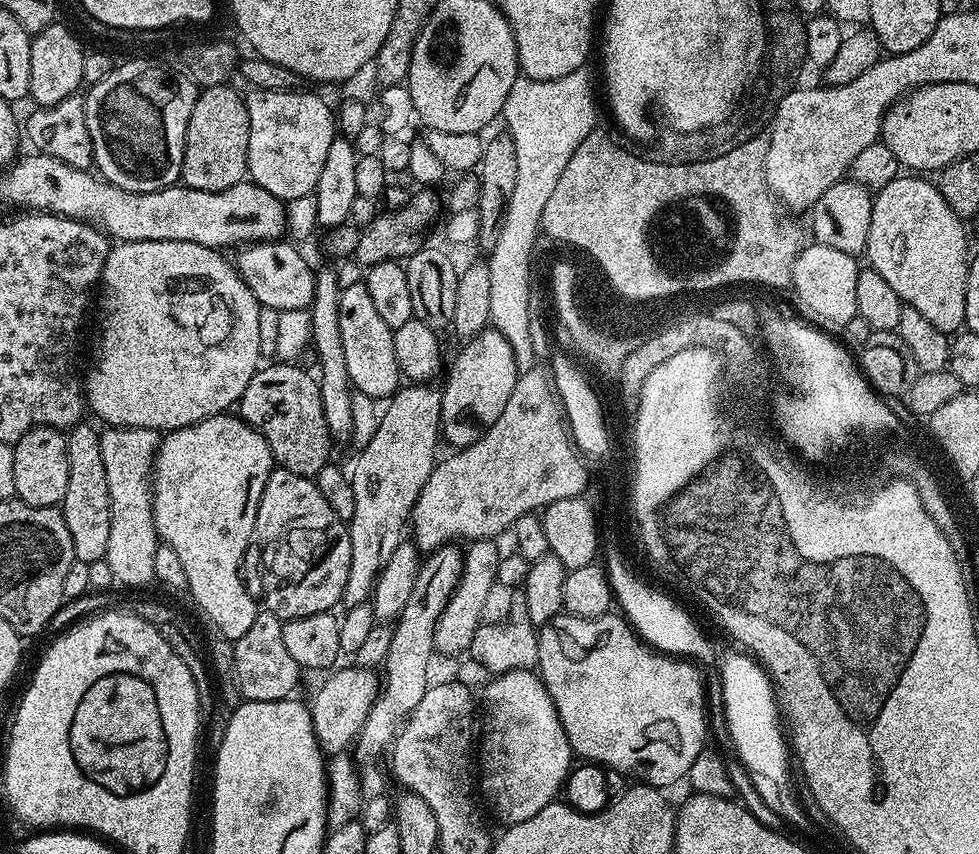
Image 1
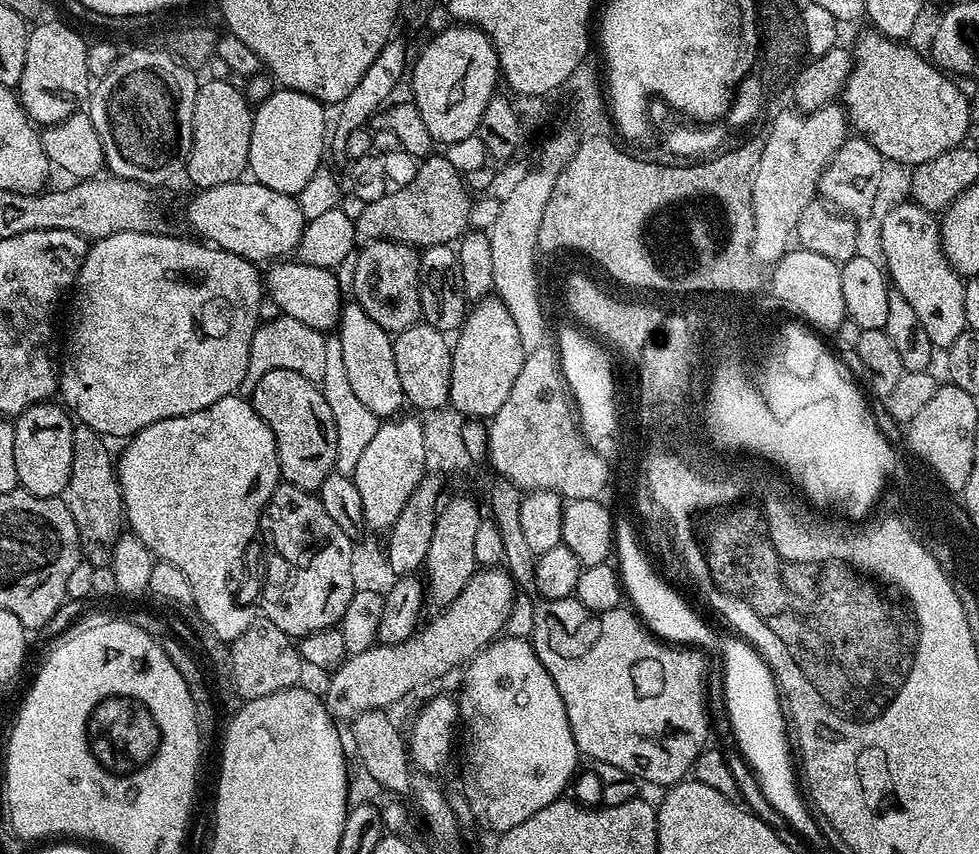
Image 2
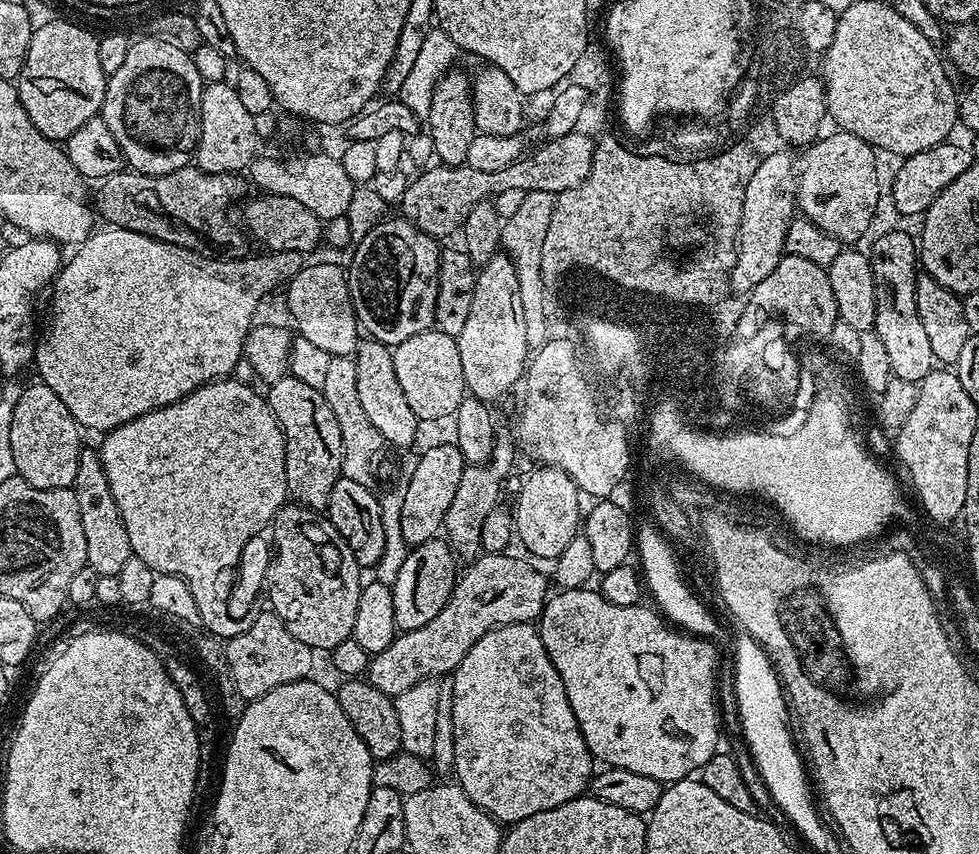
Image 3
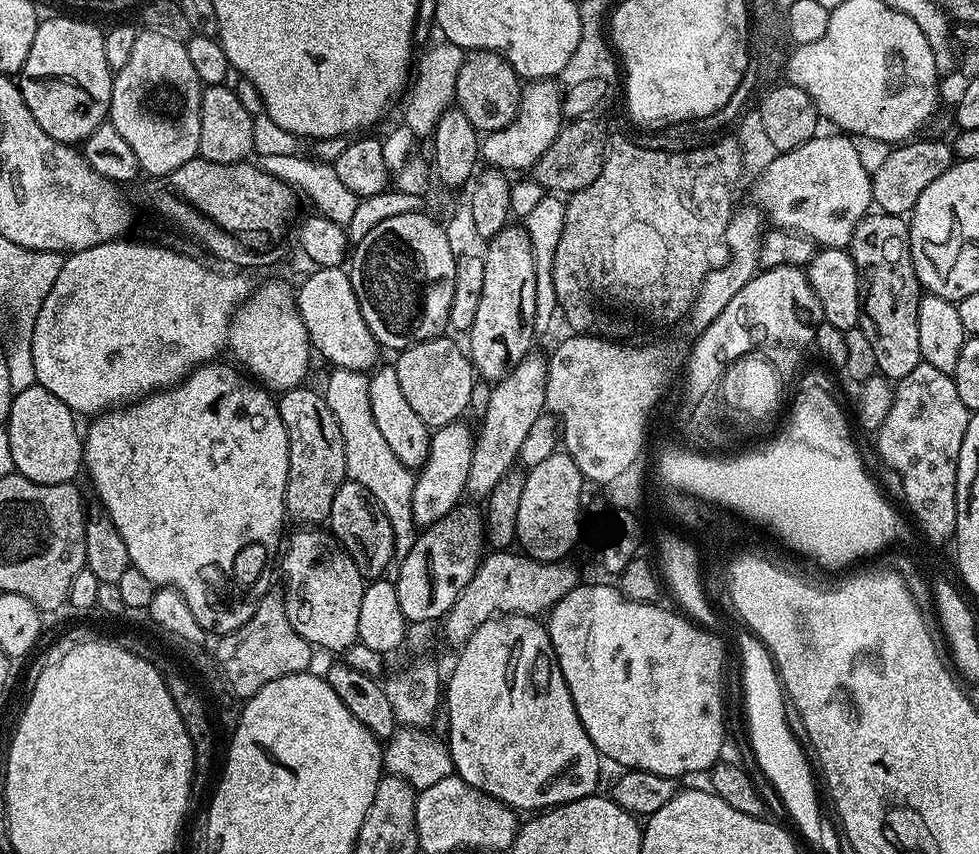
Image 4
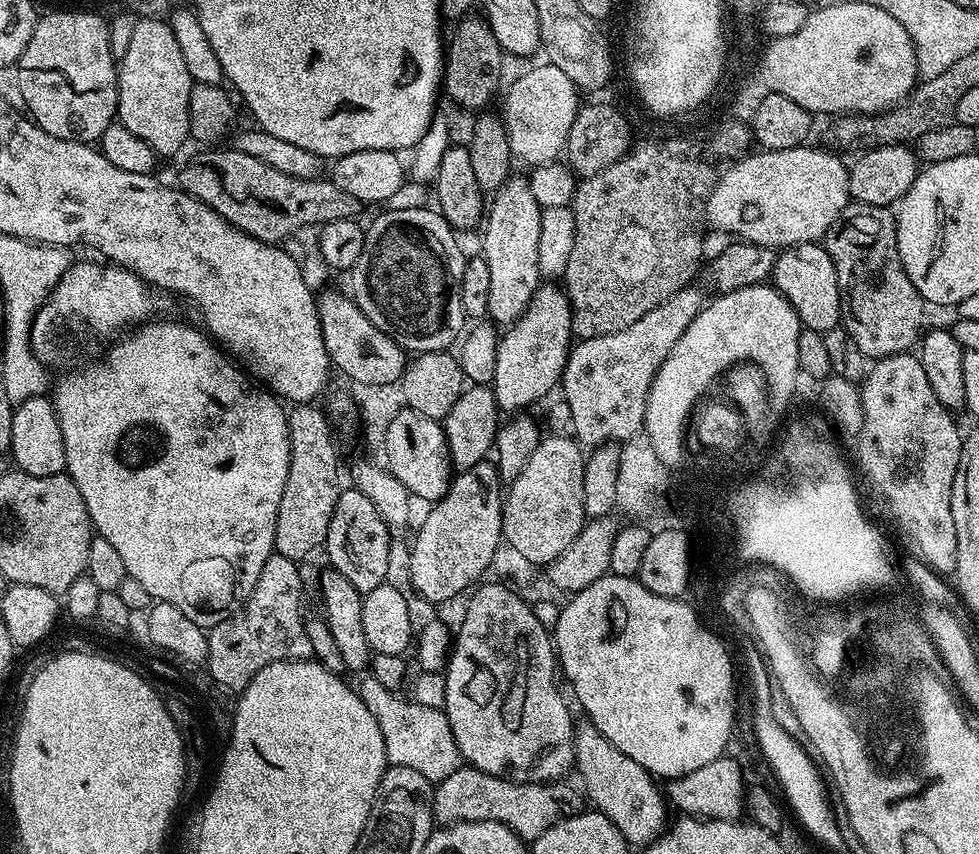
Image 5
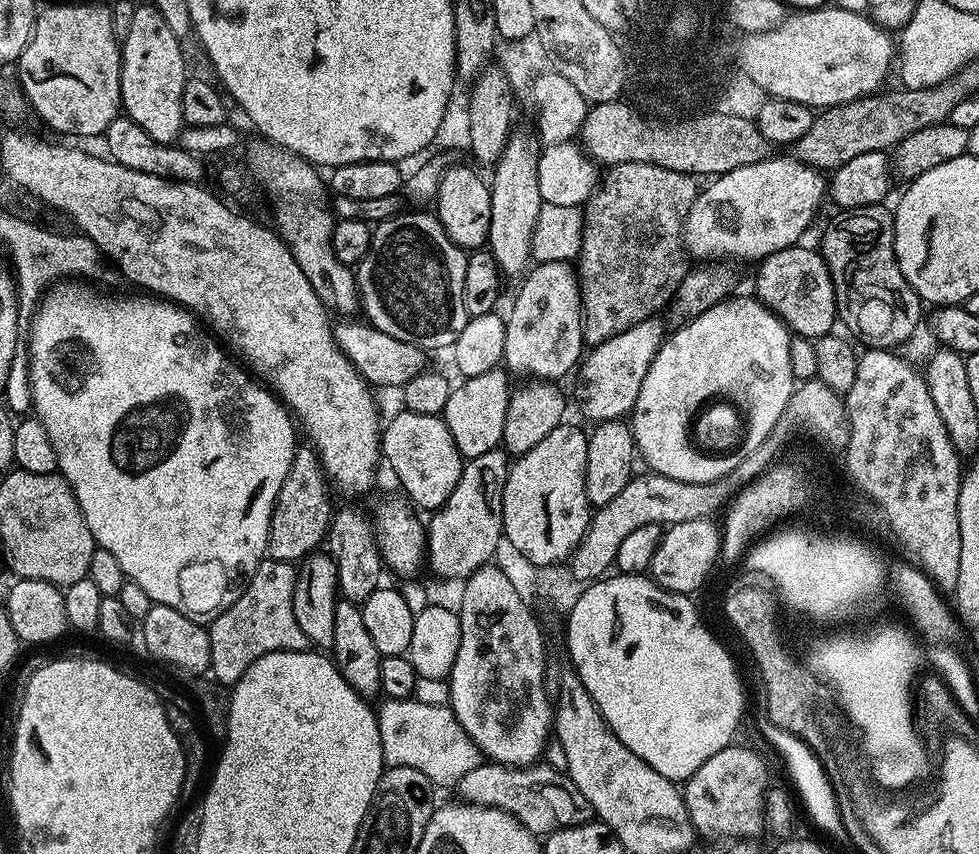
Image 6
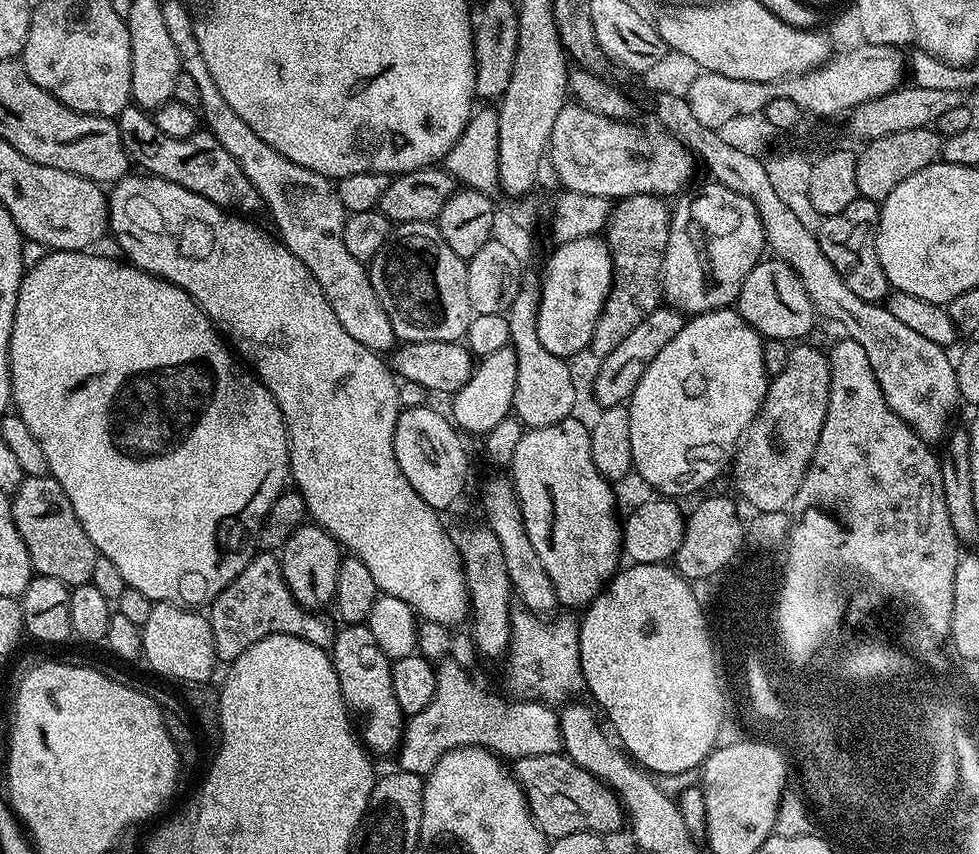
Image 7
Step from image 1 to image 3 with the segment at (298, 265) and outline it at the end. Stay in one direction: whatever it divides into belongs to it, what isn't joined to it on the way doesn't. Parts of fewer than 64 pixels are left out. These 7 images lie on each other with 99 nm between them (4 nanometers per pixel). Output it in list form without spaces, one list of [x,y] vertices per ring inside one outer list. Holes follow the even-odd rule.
[[[309,263],[288,281],[288,312],[296,323],[298,336],[318,346],[329,356],[349,356],[355,353],[362,339],[360,321],[350,298],[348,277],[343,267],[336,264]]]

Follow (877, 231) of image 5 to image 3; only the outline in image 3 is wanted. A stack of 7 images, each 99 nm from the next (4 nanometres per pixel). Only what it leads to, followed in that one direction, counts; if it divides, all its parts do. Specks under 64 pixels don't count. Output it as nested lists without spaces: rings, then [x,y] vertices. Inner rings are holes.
[[[884,232],[867,253],[876,279],[876,323],[874,330],[882,340],[890,358],[893,376],[916,384],[927,372],[933,371],[934,357],[927,341],[922,318],[918,318],[916,277],[918,275],[918,244],[904,232]]]

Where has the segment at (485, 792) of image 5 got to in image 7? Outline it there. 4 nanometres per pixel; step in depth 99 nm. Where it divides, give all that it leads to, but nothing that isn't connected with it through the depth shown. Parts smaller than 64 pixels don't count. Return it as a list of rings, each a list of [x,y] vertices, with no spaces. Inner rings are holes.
[[[560,752],[527,756],[515,761],[514,775],[528,799],[528,809],[536,825],[549,838],[575,832],[609,834],[625,827],[624,805],[616,793]]]

